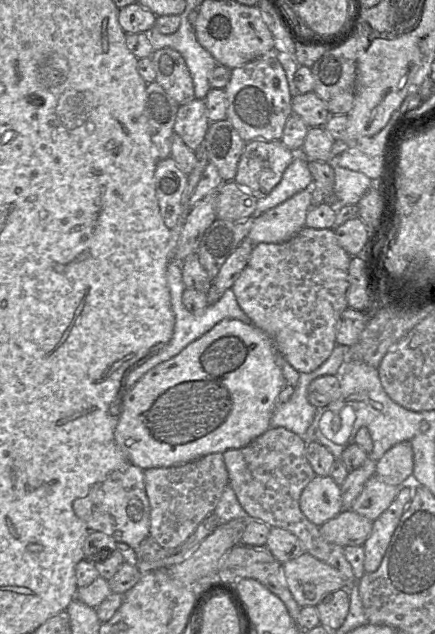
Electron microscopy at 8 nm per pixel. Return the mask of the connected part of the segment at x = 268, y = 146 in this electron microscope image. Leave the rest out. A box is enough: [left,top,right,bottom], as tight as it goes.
[234,140,296,200]

